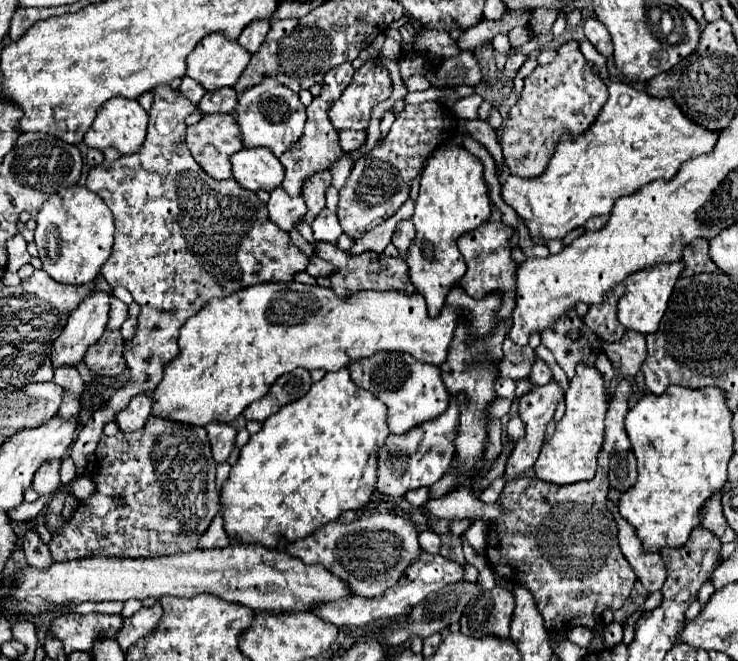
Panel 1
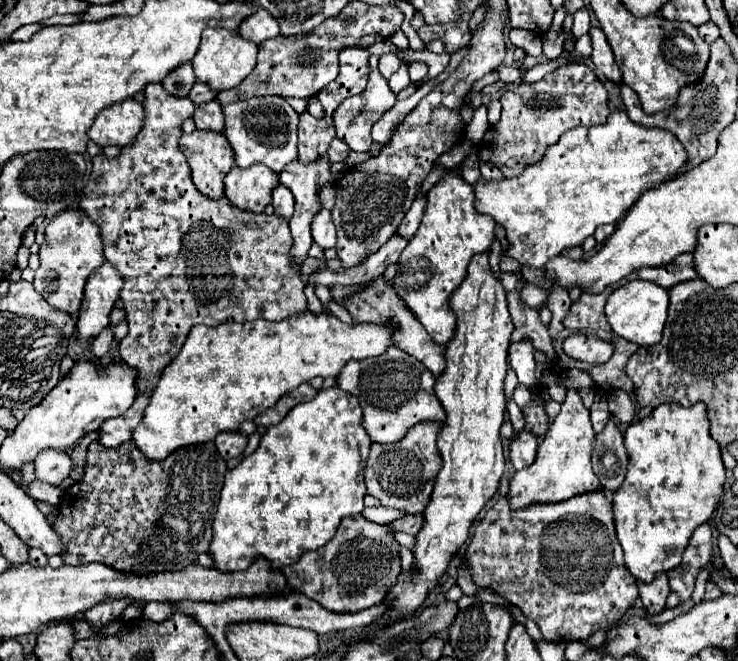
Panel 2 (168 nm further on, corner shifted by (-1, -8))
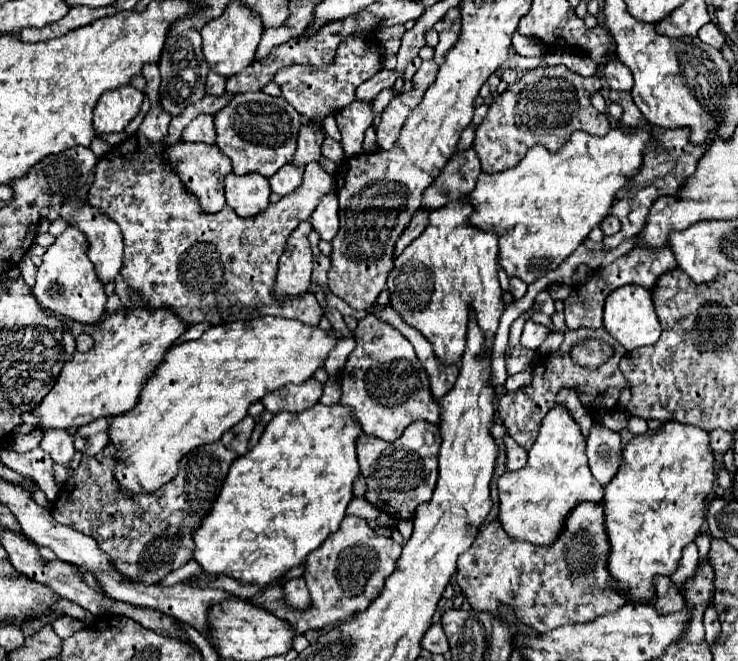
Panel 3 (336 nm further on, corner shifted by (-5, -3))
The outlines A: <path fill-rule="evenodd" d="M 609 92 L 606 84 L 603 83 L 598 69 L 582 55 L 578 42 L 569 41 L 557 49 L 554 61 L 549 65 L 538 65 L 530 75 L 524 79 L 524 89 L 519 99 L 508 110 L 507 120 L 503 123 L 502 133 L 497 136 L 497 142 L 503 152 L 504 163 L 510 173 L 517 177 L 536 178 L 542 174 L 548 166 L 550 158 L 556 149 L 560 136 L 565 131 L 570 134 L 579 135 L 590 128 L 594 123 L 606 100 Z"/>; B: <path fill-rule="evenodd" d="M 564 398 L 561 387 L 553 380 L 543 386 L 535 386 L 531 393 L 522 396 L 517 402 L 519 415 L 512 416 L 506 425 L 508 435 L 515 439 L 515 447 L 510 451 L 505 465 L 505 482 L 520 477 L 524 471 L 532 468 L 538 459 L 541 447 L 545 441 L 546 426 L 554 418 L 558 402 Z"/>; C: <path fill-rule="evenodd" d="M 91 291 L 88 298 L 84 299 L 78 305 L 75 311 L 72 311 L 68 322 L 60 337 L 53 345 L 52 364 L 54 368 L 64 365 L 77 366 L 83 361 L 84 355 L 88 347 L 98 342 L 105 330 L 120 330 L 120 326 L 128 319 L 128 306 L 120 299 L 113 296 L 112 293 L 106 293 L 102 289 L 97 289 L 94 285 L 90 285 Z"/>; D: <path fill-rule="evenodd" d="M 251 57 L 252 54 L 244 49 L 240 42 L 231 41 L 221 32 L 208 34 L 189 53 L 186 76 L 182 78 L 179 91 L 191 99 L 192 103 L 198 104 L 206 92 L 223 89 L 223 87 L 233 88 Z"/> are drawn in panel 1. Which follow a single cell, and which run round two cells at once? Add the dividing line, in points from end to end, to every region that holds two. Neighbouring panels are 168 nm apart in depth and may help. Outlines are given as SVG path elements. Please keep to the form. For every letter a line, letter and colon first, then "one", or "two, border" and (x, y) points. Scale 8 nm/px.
A: one
B: two, border (518, 415), (523, 424), (524, 433), (515, 441)
C: two, border (113, 296), (110, 299), (108, 320), (105, 325), (106, 329)
D: two, border (186, 76), (197, 80), (206, 91)

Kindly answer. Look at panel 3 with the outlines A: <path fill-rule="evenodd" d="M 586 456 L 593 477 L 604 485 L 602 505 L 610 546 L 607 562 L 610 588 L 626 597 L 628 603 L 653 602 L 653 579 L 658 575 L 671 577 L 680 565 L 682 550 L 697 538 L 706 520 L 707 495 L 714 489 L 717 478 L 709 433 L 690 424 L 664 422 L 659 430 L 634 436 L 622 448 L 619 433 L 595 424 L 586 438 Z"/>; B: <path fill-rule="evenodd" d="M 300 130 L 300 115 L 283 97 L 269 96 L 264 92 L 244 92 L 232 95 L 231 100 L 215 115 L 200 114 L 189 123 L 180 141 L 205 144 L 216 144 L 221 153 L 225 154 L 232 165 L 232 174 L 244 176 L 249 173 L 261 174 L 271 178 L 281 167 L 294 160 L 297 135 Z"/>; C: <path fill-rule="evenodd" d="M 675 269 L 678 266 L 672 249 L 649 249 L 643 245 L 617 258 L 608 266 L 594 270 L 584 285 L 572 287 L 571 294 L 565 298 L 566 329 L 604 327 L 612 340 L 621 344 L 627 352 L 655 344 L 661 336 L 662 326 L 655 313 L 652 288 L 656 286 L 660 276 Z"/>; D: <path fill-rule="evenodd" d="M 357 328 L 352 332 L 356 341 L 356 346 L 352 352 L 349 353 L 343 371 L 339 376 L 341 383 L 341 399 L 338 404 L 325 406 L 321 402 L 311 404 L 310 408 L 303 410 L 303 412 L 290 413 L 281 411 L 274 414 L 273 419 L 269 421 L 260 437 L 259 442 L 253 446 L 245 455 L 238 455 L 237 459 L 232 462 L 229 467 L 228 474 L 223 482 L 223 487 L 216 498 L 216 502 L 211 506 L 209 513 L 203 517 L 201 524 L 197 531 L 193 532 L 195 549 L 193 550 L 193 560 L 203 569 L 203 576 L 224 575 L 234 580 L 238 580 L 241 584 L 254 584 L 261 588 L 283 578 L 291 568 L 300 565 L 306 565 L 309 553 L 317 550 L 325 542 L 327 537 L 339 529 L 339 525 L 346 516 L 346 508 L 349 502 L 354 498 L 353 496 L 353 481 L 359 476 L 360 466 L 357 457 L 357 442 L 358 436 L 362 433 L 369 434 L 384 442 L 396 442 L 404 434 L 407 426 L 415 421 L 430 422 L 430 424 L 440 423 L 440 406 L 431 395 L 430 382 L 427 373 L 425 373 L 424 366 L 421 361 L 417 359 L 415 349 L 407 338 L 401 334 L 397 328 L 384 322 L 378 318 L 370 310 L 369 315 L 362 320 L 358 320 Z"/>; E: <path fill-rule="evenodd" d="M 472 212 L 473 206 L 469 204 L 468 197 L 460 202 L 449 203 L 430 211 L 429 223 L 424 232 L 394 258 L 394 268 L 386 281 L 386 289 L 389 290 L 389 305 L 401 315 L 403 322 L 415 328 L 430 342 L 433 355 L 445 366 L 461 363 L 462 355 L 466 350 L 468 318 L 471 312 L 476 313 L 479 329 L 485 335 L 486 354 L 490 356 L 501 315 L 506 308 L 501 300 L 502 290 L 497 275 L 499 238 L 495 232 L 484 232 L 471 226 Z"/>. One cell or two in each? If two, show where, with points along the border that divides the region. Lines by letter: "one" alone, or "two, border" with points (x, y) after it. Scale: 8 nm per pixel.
A: two, border (622, 448), (618, 470), (604, 485)
B: two, border (214, 115), (214, 129), (215, 143)
C: two, border (651, 289), (636, 284), (626, 284), (617, 287), (604, 300), (603, 326)
D: two, border (338, 403), (346, 405), (350, 409), (352, 417), (362, 432)
E: one

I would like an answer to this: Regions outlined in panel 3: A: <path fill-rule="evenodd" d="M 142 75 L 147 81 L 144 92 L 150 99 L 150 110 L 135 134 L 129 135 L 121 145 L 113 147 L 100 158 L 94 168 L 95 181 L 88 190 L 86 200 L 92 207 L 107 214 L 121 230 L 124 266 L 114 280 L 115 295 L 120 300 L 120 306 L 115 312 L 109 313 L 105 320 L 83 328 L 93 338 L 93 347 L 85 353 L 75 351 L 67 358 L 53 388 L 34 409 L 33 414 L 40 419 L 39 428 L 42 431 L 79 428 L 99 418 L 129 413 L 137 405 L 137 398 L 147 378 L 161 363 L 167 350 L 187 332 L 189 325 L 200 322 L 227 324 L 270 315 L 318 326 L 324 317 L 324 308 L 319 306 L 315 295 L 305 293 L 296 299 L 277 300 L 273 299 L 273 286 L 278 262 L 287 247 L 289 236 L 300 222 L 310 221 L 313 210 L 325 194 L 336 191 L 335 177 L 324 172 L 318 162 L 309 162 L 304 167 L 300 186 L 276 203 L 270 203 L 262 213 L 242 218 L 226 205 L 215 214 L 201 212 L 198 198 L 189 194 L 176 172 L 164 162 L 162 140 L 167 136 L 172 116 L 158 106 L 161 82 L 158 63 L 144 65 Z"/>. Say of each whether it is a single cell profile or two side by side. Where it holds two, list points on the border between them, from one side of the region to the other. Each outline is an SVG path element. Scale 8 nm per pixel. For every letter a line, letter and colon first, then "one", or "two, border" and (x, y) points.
A: two, border (120, 273), (124, 281), (136, 290), (150, 307), (158, 308), (164, 304), (188, 325)

